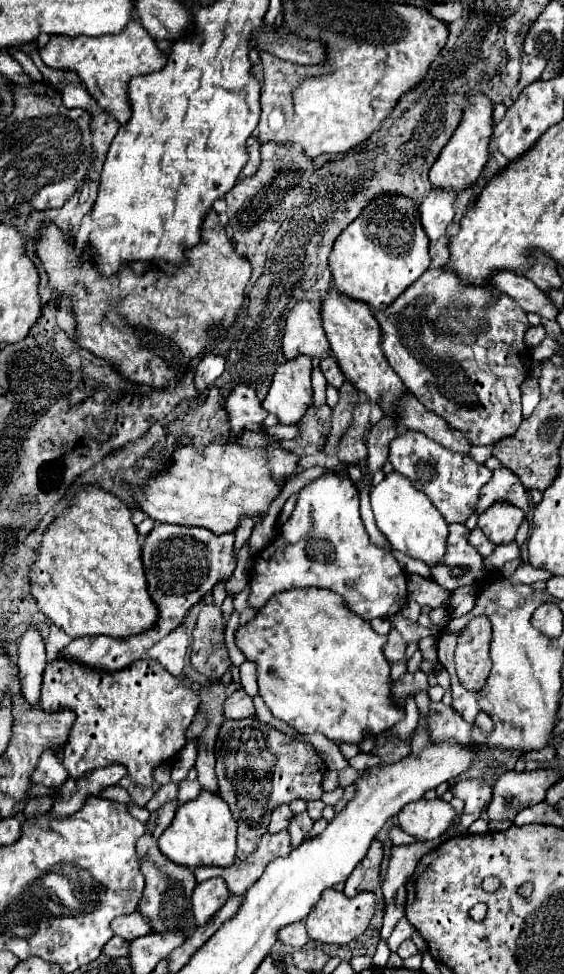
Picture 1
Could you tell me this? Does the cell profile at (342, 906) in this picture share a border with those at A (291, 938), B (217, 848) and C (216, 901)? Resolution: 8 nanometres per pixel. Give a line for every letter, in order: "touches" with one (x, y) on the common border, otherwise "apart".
A: touches (306, 931)
B: apart
C: apart

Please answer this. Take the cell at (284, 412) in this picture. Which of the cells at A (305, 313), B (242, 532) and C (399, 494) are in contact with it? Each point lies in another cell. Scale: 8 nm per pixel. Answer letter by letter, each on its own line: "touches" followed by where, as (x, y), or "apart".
A: touches (299, 355)
B: apart
C: apart

